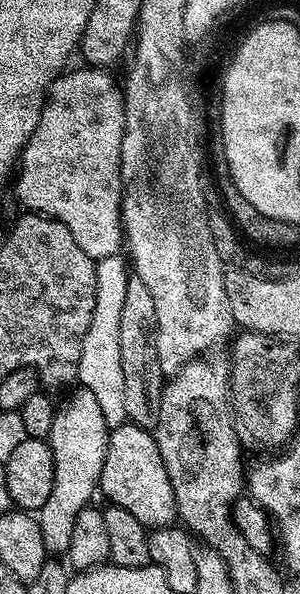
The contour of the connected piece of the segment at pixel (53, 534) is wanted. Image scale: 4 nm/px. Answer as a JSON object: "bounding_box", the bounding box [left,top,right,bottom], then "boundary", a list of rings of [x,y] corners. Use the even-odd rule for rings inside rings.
{"bounding_box":[37,387,110,558],"boundary":[[[75,387],[70,397],[54,410],[52,430],[48,443],[52,450],[52,494],[48,502],[37,510],[40,534],[44,537],[44,546],[51,557],[58,558],[69,553],[72,542],[72,529],[76,526],[76,514],[91,503],[90,500],[99,491],[104,470],[104,454],[108,454],[110,428],[104,422],[104,413],[96,402],[92,390]]]}

